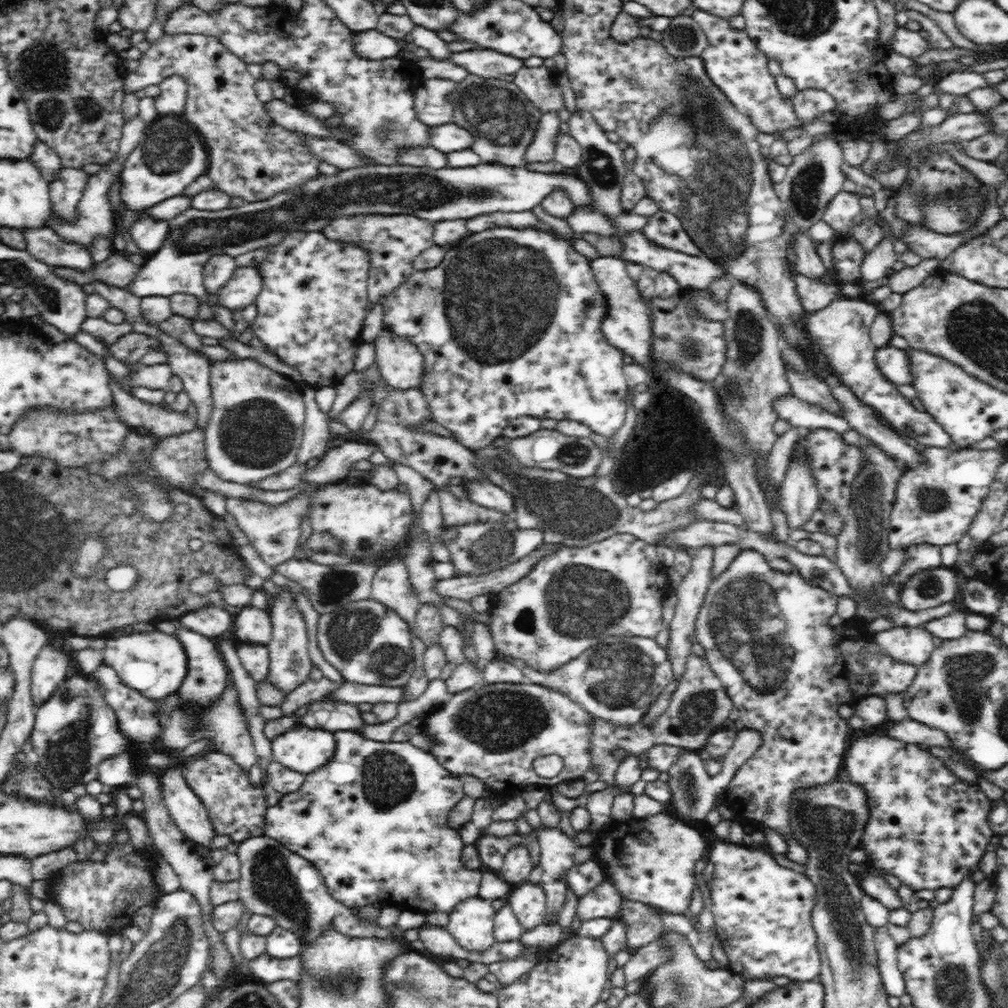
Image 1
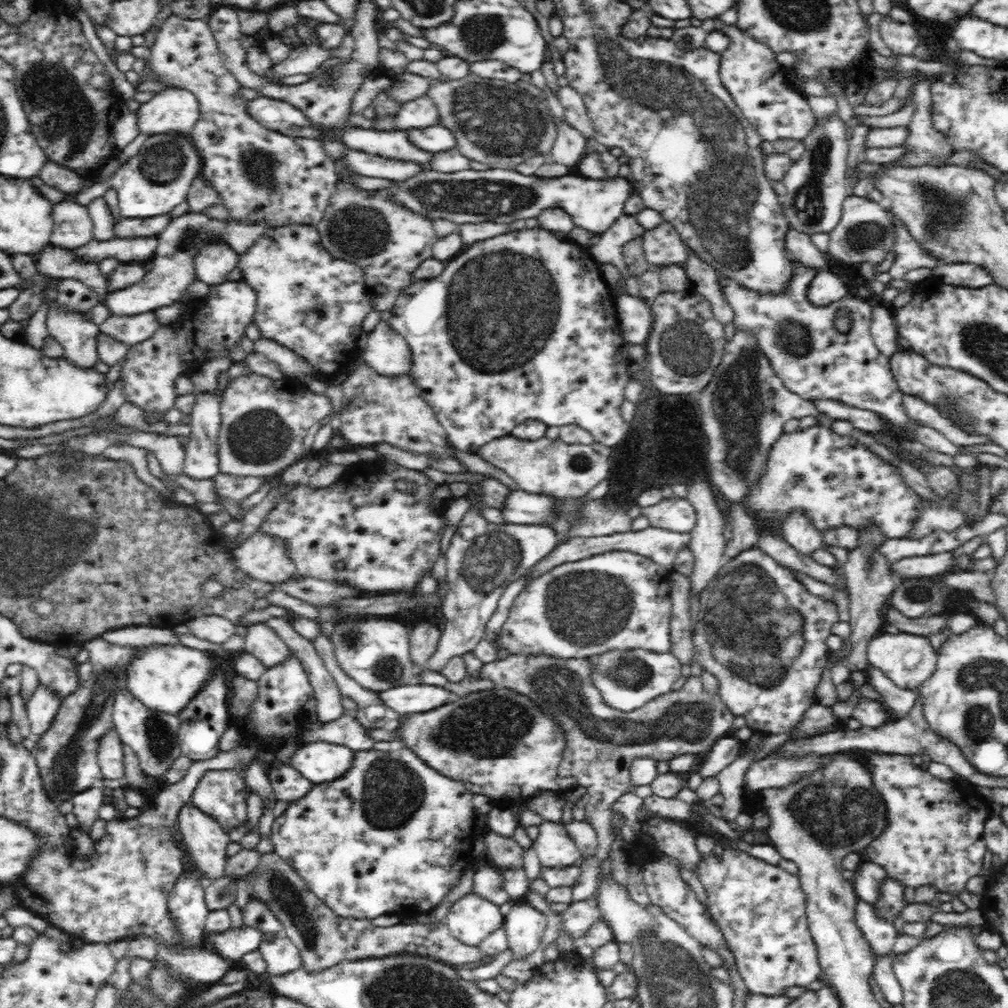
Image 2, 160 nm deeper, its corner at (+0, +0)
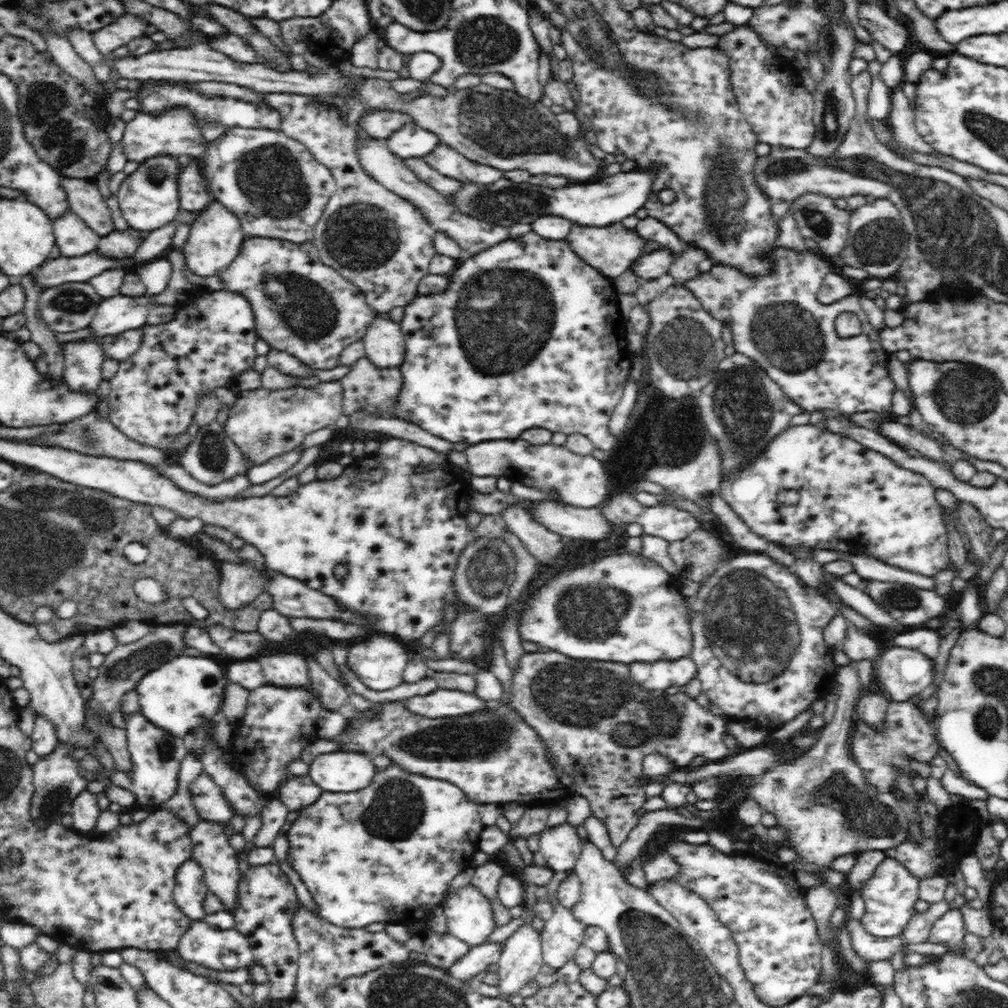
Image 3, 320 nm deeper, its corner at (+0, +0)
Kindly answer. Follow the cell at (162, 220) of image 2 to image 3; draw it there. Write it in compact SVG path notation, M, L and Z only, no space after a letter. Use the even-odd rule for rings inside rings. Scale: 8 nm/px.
M134 229L124 232L114 231L98 241L96 250L109 259L123 259L136 252L146 234Z

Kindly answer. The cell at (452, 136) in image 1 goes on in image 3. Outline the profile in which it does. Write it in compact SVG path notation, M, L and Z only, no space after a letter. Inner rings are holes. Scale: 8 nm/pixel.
M414 123L403 125L394 130L391 136L384 140L392 154L402 160L412 157L424 157L441 144L441 141L430 131L419 128Z

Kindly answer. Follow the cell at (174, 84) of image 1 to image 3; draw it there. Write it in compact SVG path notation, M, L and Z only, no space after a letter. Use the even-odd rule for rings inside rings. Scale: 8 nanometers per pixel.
M178 106L172 112L166 112L162 116L151 116L140 112L132 122L125 124L123 132L123 154L128 162L143 163L150 158L158 158L159 155L177 156L178 158L204 157L204 144L207 142L202 132L194 126L195 119L191 116L188 108Z

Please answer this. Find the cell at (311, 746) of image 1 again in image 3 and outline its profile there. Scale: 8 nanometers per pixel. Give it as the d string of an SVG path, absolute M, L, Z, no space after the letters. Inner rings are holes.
M338 750L318 755L309 766L309 777L323 791L359 791L370 786L376 770L366 754Z

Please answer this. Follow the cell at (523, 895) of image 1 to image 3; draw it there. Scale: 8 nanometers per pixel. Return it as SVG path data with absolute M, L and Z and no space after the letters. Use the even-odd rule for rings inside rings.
M522 925L515 934L505 940L505 948L494 969L499 975L498 996L509 1001L510 998L519 995L520 989L535 980L542 967L541 935L532 926Z

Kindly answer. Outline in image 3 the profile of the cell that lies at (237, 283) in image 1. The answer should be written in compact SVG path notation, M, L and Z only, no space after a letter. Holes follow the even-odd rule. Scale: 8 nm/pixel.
M226 289L208 291L201 296L196 296L196 298L192 297L184 299L184 301L176 302L175 311L174 320L170 322L157 326L146 324L140 328L140 331L142 331L142 340L139 349L136 351L136 354L131 355L126 362L119 364L118 372L116 372L114 378L109 380L111 390L106 401L109 412L107 417L117 429L120 429L120 432L124 433L129 439L142 445L148 445L162 451L162 454L165 456L169 456L172 450L177 450L173 445L175 438L187 433L188 428L194 424L194 414L199 406L199 400L205 395L213 394L217 388L230 388L230 386L234 386L236 380L242 373L254 368L256 358L258 358L258 354L255 351L258 336L255 331L254 313L252 307L250 307L250 303L246 301L243 295L234 293L234 291L227 291Z

